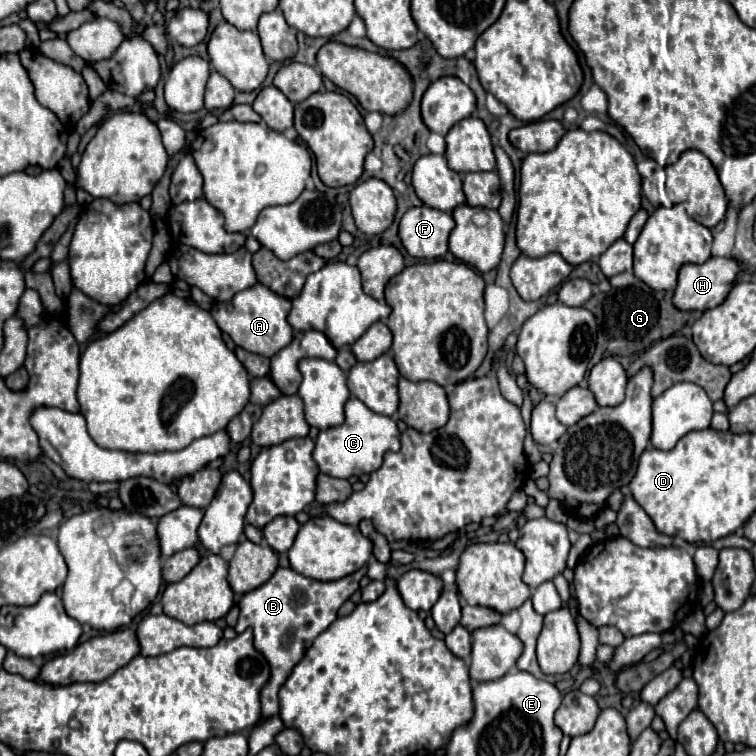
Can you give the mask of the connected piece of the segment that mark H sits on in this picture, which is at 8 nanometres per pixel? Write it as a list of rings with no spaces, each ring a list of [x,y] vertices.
[[[709,258],[703,264],[685,264],[683,268],[679,268],[677,286],[673,292],[673,306],[681,312],[685,312],[685,310],[703,312],[707,308],[719,306],[727,298],[727,292],[733,288],[733,280],[741,270],[743,270],[743,266],[735,264],[735,260],[731,260],[731,258]]]

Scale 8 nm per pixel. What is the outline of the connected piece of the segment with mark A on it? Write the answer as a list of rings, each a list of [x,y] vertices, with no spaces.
[[[255,284],[247,290],[237,292],[229,302],[215,302],[211,308],[211,316],[217,326],[231,336],[231,340],[255,354],[273,356],[279,348],[285,348],[293,340],[293,328],[287,322],[287,312],[291,310],[291,300],[275,294],[263,284]]]

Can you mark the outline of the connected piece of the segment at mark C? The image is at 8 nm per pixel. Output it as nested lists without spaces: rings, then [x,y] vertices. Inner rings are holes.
[[[349,398],[345,404],[345,422],[341,426],[319,432],[319,438],[313,450],[313,460],[327,476],[351,478],[351,476],[375,472],[383,462],[383,454],[389,450],[391,452],[399,450],[399,430],[395,420],[391,416],[371,412],[357,398]]]

